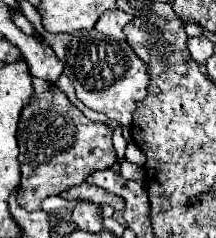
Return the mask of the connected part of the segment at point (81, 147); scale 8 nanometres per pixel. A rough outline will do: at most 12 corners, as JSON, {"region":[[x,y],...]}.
{"region":[[32,78],[18,120],[18,202],[82,184],[118,160],[110,126]]}

